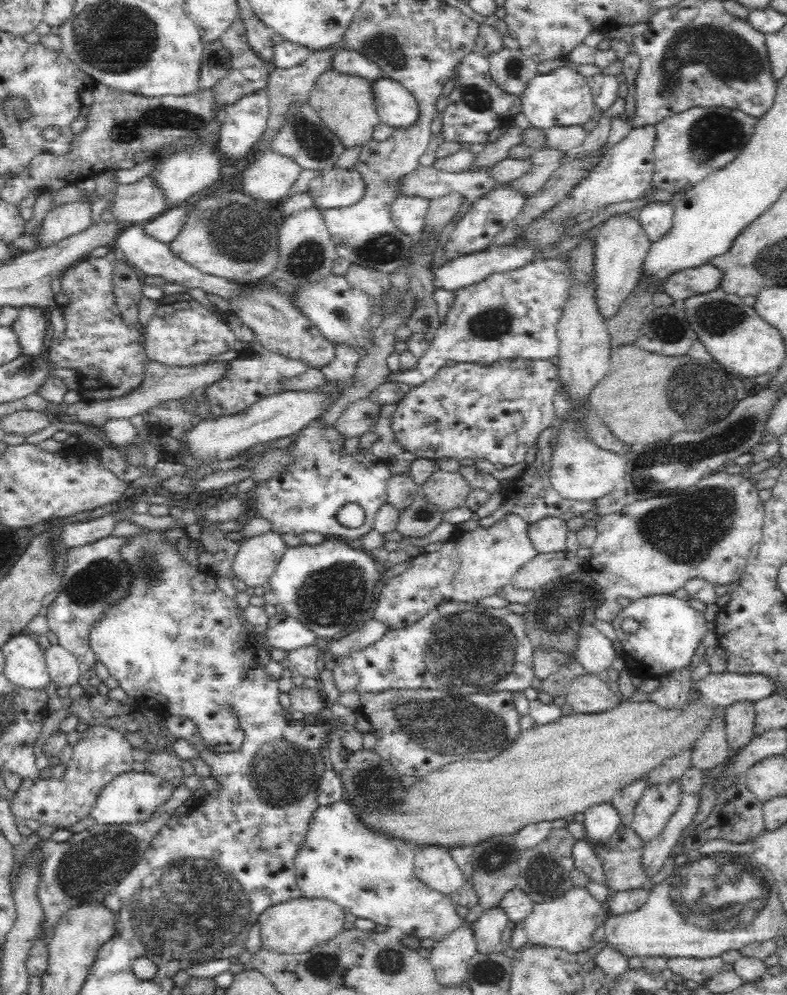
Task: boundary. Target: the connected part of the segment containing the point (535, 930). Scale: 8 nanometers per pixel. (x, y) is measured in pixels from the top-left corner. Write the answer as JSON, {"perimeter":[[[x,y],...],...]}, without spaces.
{"perimeter":[[[573,886],[550,902],[535,903],[530,916],[517,923],[513,929],[508,945],[516,949],[526,942],[549,944],[579,953],[592,946],[594,930],[605,922],[608,915],[605,905],[594,899],[587,887]]]}

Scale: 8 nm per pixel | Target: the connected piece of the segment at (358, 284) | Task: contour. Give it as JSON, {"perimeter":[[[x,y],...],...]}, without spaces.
{"perimeter":[[[351,266],[344,274],[345,280],[356,290],[369,297],[380,297],[391,288],[391,276],[370,268]]]}

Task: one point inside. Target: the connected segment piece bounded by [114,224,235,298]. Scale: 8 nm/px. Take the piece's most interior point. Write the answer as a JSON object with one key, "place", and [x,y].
{"place":[148,256]}

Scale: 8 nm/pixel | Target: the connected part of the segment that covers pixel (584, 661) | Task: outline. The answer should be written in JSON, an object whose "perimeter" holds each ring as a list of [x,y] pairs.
{"perimeter":[[[582,620],[578,624],[578,642],[575,648],[579,663],[589,674],[597,674],[611,668],[616,654],[612,641],[592,625],[592,621]]]}

